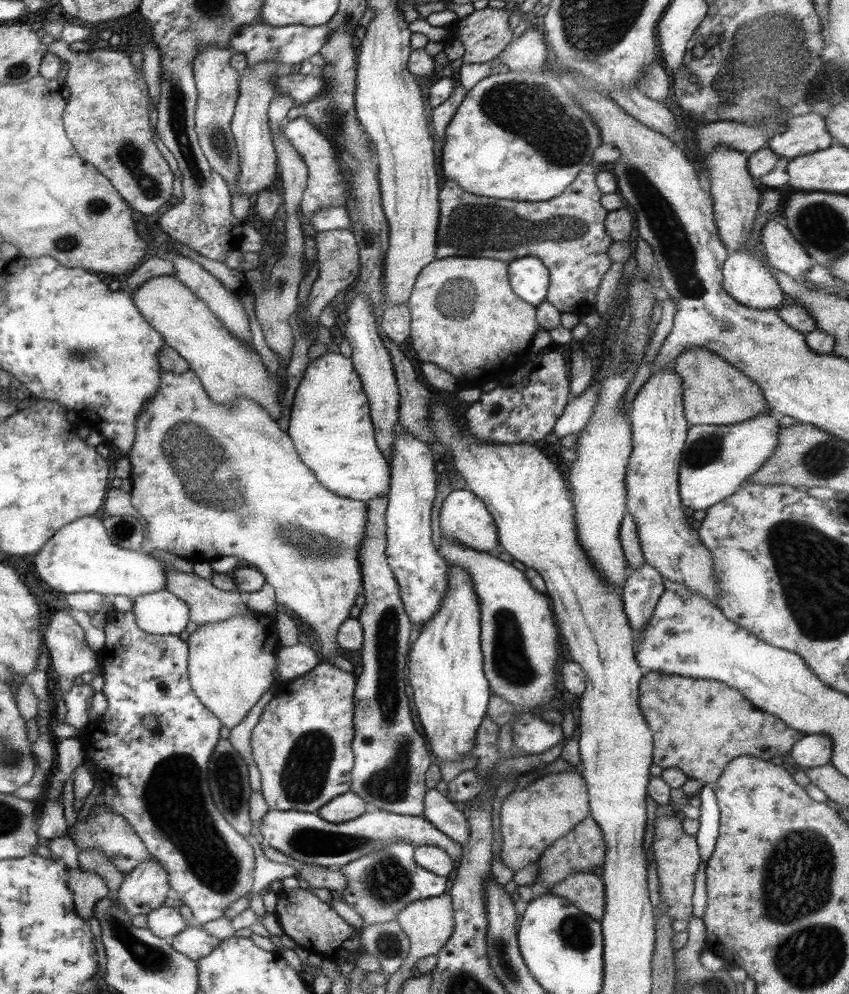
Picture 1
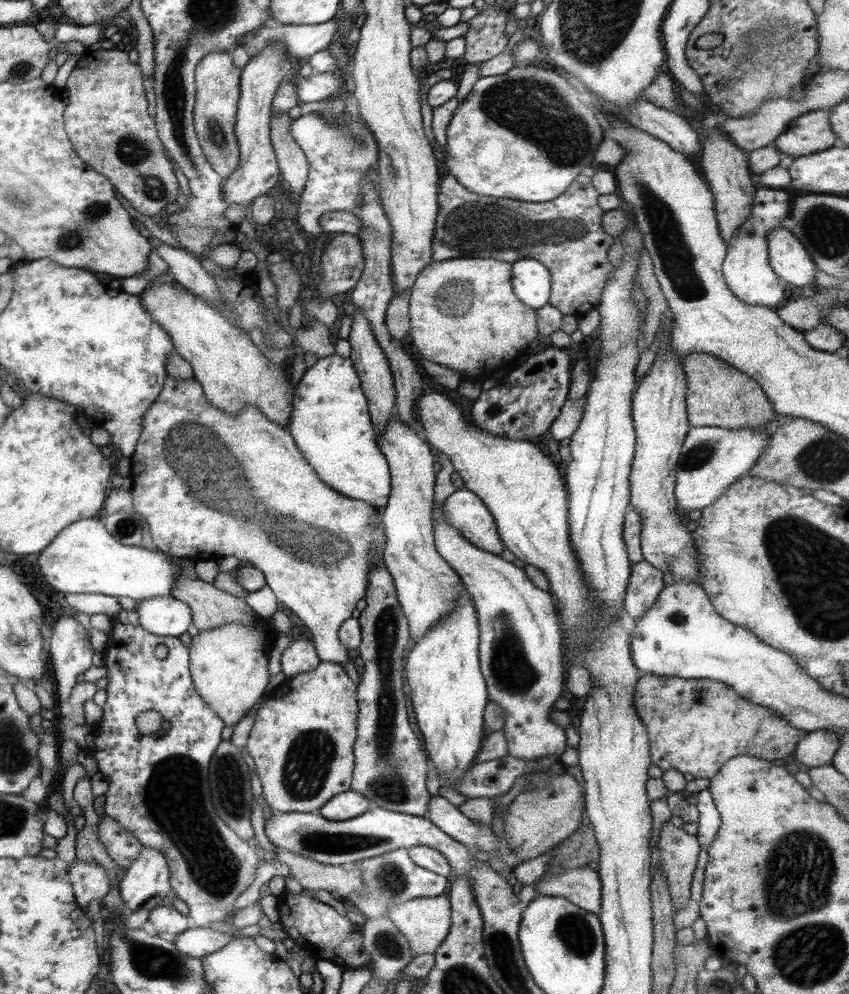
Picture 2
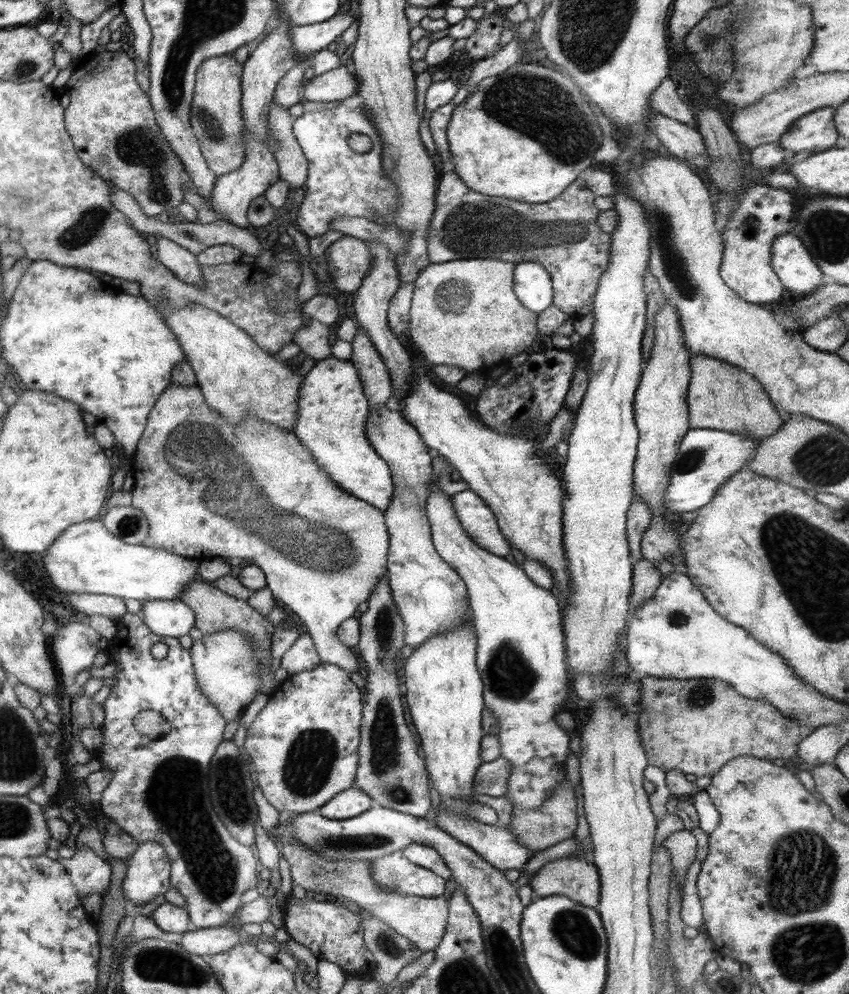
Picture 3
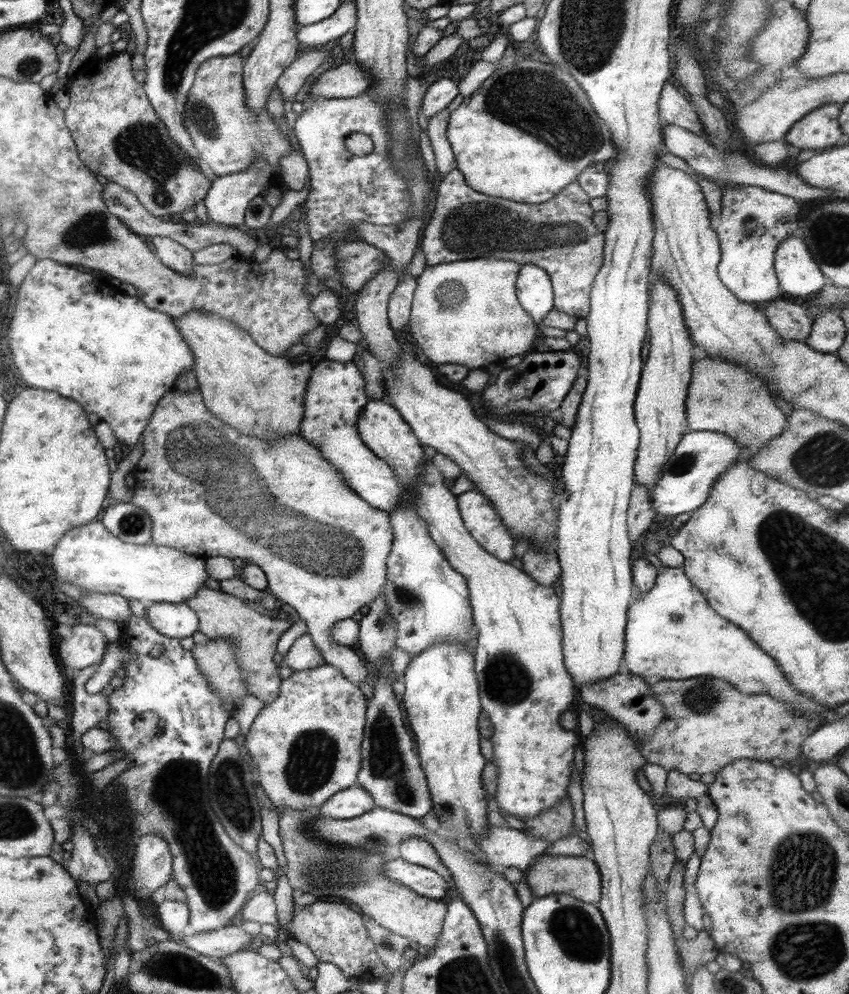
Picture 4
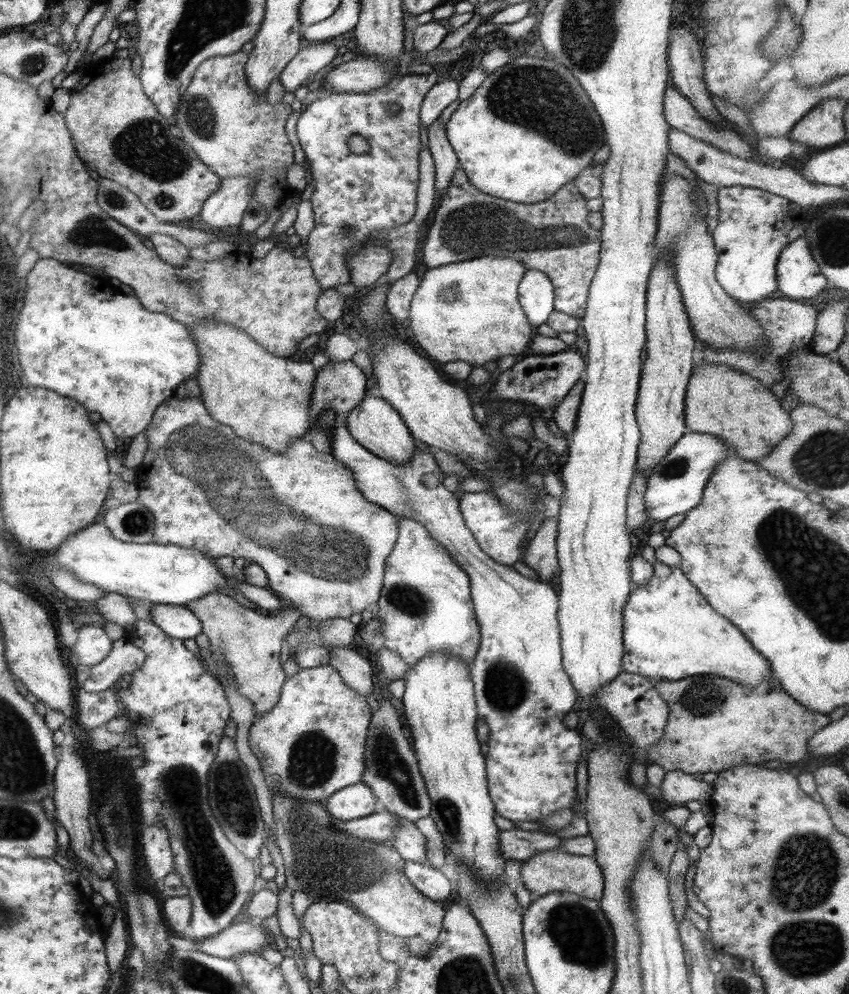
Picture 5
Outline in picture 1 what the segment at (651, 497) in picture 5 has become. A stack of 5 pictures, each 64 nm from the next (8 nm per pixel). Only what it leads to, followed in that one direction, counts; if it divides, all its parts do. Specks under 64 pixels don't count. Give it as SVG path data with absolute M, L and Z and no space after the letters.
M765 412L743 422L723 425L695 425L686 432L678 468L679 498L691 510L705 510L730 497L749 480L777 447L778 415Z

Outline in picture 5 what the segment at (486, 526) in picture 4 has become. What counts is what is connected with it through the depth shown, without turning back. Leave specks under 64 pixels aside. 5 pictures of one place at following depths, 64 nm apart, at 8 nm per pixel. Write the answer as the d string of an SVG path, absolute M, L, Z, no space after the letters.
M489 491L464 492L458 498L458 507L467 530L473 535L479 549L492 562L507 567L512 567L515 562L522 562L524 548L521 544L523 544L529 522L521 522L515 515L511 515L509 509L501 505L501 501L497 501L497 497Z

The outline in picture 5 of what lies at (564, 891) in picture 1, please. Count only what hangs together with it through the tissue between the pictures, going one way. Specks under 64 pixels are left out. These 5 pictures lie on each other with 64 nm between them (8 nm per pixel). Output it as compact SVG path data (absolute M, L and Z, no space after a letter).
M551 849L533 855L520 867L520 883L530 892L532 898L543 896L553 891L567 891L583 898L598 902L603 892L601 867L594 857L577 856Z

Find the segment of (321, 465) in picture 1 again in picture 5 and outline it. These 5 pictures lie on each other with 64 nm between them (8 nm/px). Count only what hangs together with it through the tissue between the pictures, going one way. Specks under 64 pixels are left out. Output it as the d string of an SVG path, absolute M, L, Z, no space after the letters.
M353 360L343 361L343 362L327 362L325 366L319 366L315 370L315 378L313 378L313 384L311 384L311 394L309 394L309 414L307 414L307 429L305 432L309 432L309 429L315 425L315 419L317 415L323 411L323 409L333 409L335 411L335 418L331 420L331 452L329 455L335 458L336 461L339 461L342 465L345 465L351 473L353 473L353 479L355 479L355 487L361 491L361 495L367 499L367 501L383 507L387 512L394 514L398 518L403 517L413 517L414 519L425 527L425 530L430 534L433 540L437 541L439 545L443 546L447 553L451 555L451 559L463 570L463 573L467 574L469 583L470 583L470 598L473 605L473 610L475 614L476 622L479 626L479 646L475 650L475 656L471 660L469 666L469 676L471 676L471 682L473 684L473 693L475 700L475 710L477 710L477 716L483 717L485 724L488 726L489 737L487 737L487 748L488 751L484 755L485 758L485 772L487 780L487 790L491 802L494 804L494 812L499 814L501 818L506 818L511 822L527 822L539 820L547 814L555 812L555 810L561 810L561 808L570 808L573 804L573 798L575 798L575 768L577 768L577 760L579 756L583 756L581 749L584 745L583 737L580 733L575 731L575 729L568 729L566 726L563 726L561 722L565 713L573 710L573 704L577 700L577 694L572 688L571 682L569 682L569 677L565 674L565 671L562 667L562 656L561 648L559 645L559 630L558 623L556 620L557 609L558 609L558 599L556 598L554 591L548 586L548 584L541 583L539 581L533 581L527 578L523 578L517 573L513 568L502 566L492 562L488 556L483 553L475 542L473 535L467 530L467 527L464 525L464 520L462 519L461 511L458 507L458 499L447 490L446 487L442 485L442 480L445 475L439 470L435 459L433 459L433 450L423 451L415 448L415 453L411 455L412 462L407 462L405 465L393 465L389 461L385 461L382 458L377 458L374 454L371 454L368 450L365 450L363 446L359 446L359 442L355 440L349 434L347 426L345 426L345 419L349 415L351 409L355 409L355 406L359 405L359 401L365 397L367 389L370 387L370 382L365 380L364 374L361 372L361 369L357 367Z

